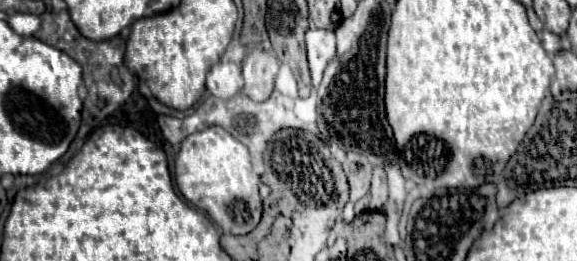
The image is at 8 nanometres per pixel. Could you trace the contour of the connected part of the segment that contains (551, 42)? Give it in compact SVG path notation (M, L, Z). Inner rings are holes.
M543 30L543 34L541 34L541 38L543 38L543 46L545 46L545 50L549 52L549 54L559 54L561 52L561 42L557 42L557 36L555 34L551 34L551 32L547 32L547 30Z

